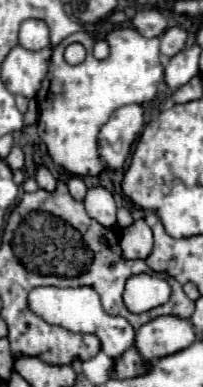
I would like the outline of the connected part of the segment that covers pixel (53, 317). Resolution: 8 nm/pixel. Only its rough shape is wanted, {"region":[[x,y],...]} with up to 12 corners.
{"region":[[37,287],[29,307],[51,325],[95,333],[119,357],[135,329],[91,287]]}

